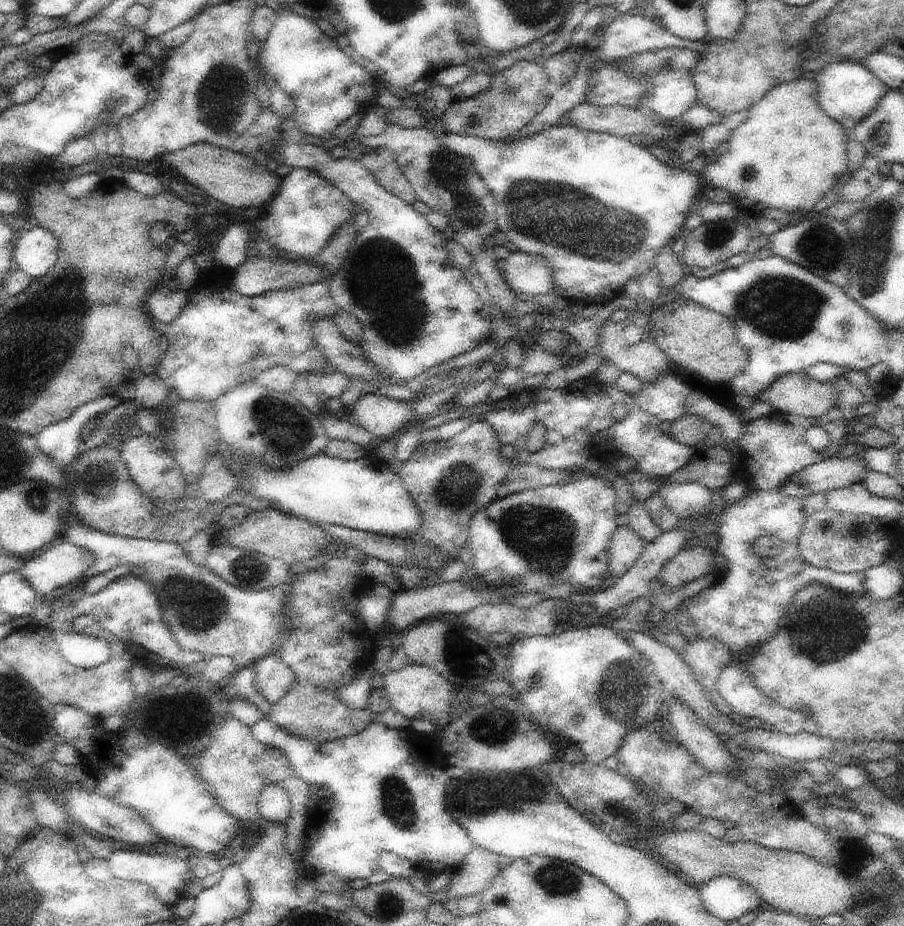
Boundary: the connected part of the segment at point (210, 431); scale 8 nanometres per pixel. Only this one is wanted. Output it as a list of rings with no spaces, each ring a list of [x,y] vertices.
[[[181,400],[174,408],[176,412],[174,412],[174,430],[172,430],[172,434],[168,434],[164,438],[162,438],[162,434],[155,436],[162,442],[162,446],[165,446],[166,450],[170,450],[171,458],[174,458],[184,480],[191,487],[198,484],[202,476],[202,468],[206,466],[206,462],[216,452],[216,446],[218,446],[218,440],[220,440],[218,430],[216,430],[217,415],[215,406],[215,402],[211,401]]]

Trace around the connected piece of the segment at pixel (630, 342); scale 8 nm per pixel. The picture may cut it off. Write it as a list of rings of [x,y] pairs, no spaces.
[[[638,310],[631,312],[621,322],[612,322],[608,319],[600,330],[600,340],[602,341],[599,344],[602,347],[602,355],[608,362],[618,367],[619,372],[634,374],[641,384],[656,382],[660,376],[664,376],[672,370],[666,354],[658,348],[650,334],[650,318]]]

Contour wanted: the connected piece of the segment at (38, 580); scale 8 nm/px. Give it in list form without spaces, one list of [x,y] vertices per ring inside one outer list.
[[[64,540],[27,562],[21,574],[38,594],[53,598],[77,584],[94,566],[94,560],[96,556],[90,550]]]

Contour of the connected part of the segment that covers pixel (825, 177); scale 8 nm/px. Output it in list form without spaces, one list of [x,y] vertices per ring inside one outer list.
[[[800,79],[778,84],[766,92],[766,96],[746,110],[747,119],[736,130],[726,145],[727,152],[715,161],[706,161],[698,173],[703,183],[728,190],[747,213],[754,204],[778,208],[789,213],[802,210],[810,213],[826,194],[829,194],[839,179],[846,173],[849,161],[849,135],[840,122],[835,122],[824,113],[818,102],[818,84],[814,80]]]

